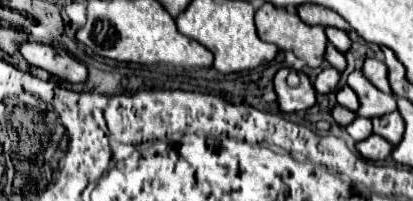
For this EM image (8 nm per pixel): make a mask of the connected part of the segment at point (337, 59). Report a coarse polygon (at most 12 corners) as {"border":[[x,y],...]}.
{"border":[[332,44],[326,48],[326,60],[338,72],[344,72],[346,58]]}

